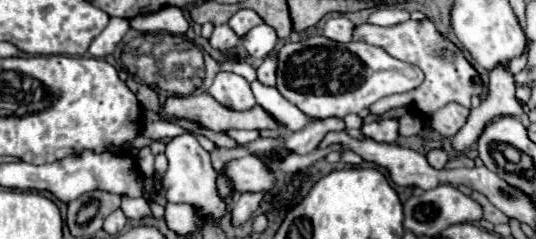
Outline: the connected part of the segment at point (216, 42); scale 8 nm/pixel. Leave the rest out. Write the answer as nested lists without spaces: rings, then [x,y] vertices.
[[[227,24],[215,26],[213,36],[209,38],[209,46],[215,48],[215,50],[219,50],[219,52],[227,52],[227,50],[235,48],[237,42],[239,42],[239,38],[235,36],[235,32]]]

